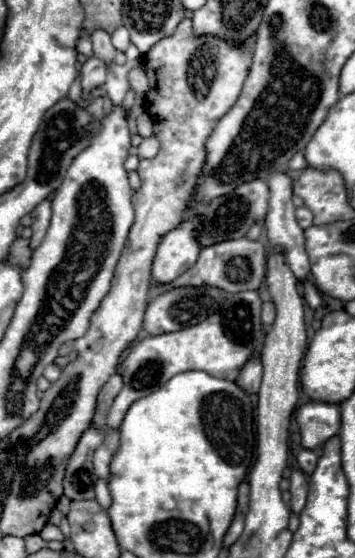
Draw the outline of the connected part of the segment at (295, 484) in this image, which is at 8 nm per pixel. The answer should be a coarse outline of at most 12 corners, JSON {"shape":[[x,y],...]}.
{"shape":[[294,470],[290,476],[292,510],[302,512],[308,494],[306,474]]}

